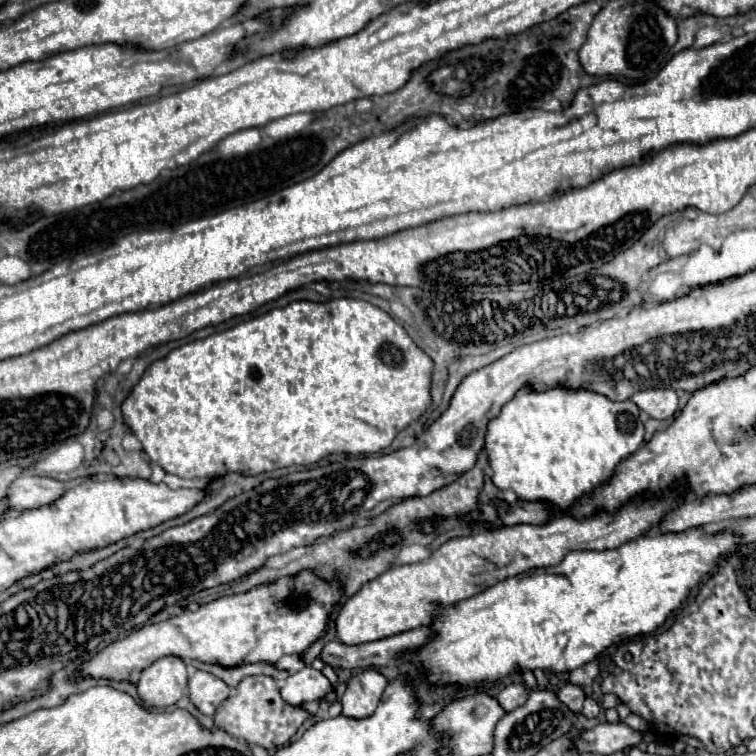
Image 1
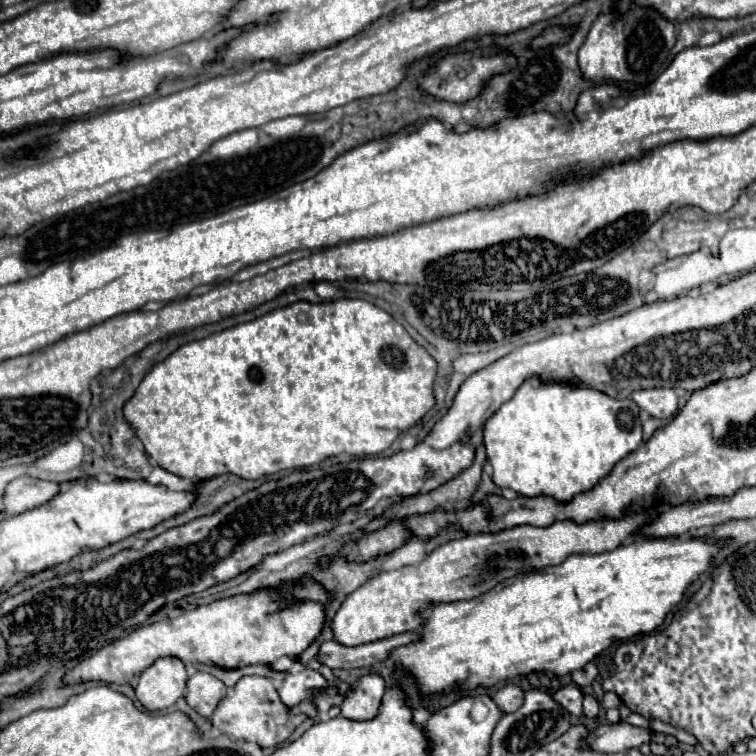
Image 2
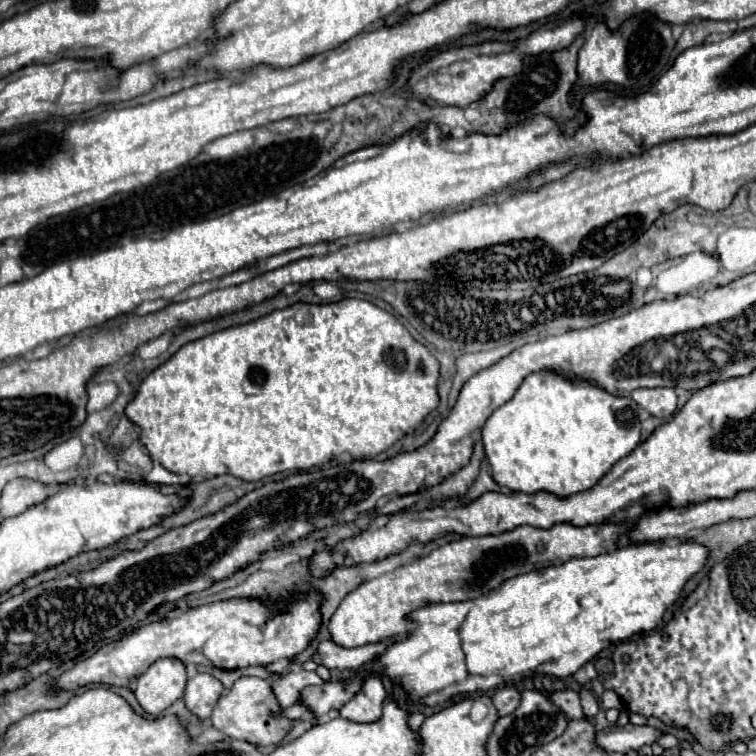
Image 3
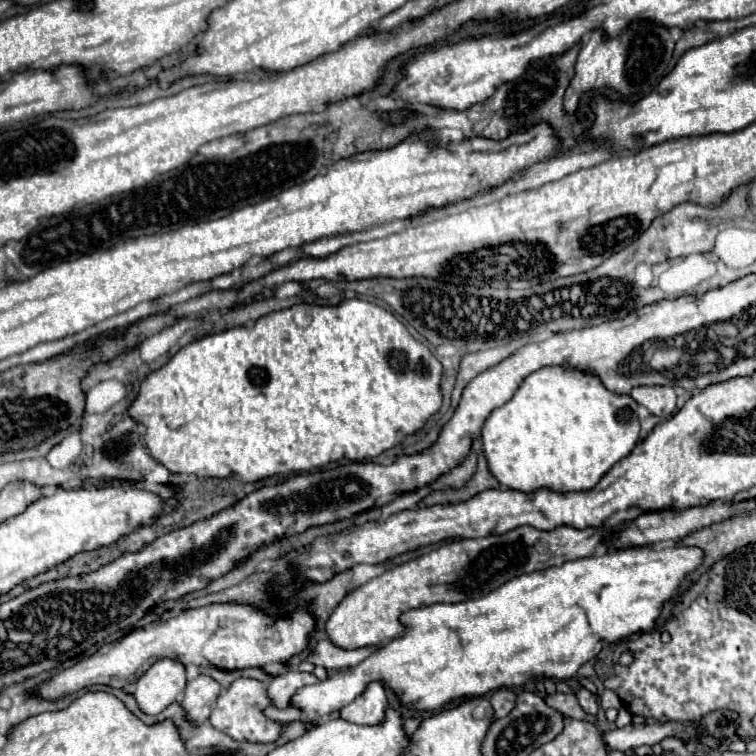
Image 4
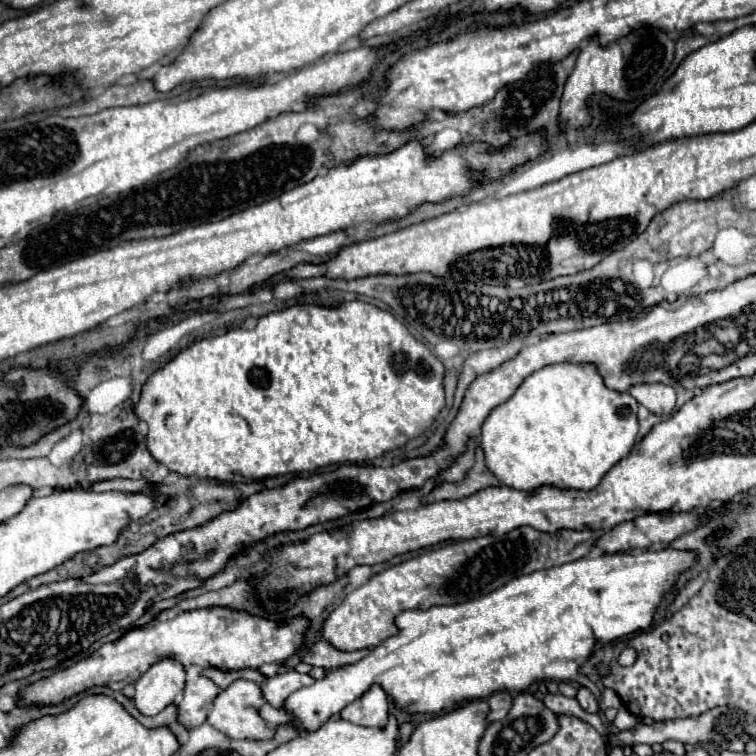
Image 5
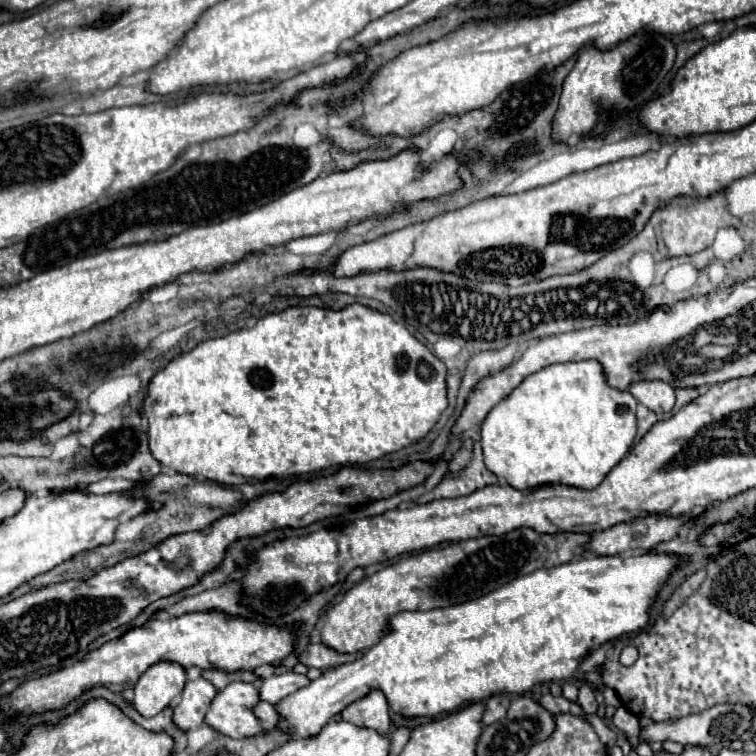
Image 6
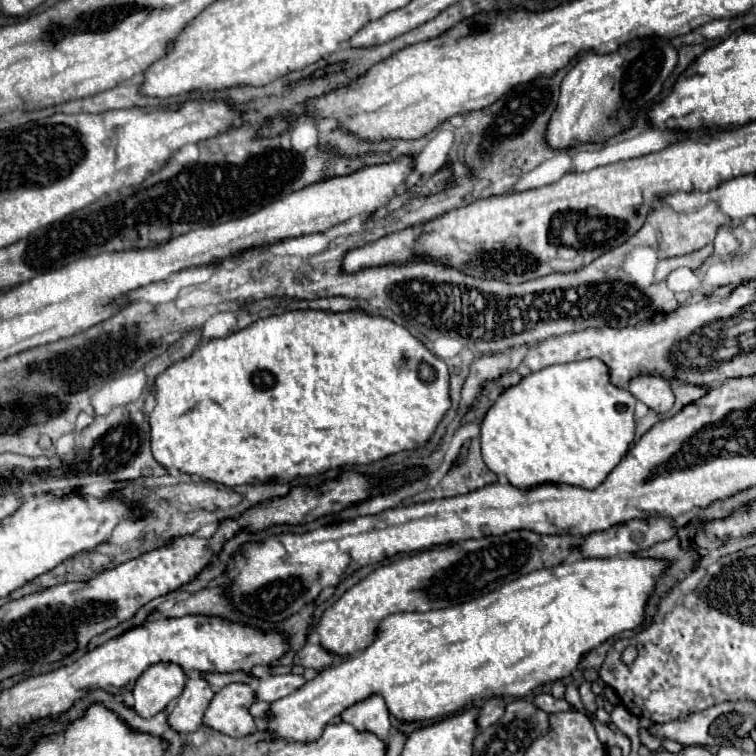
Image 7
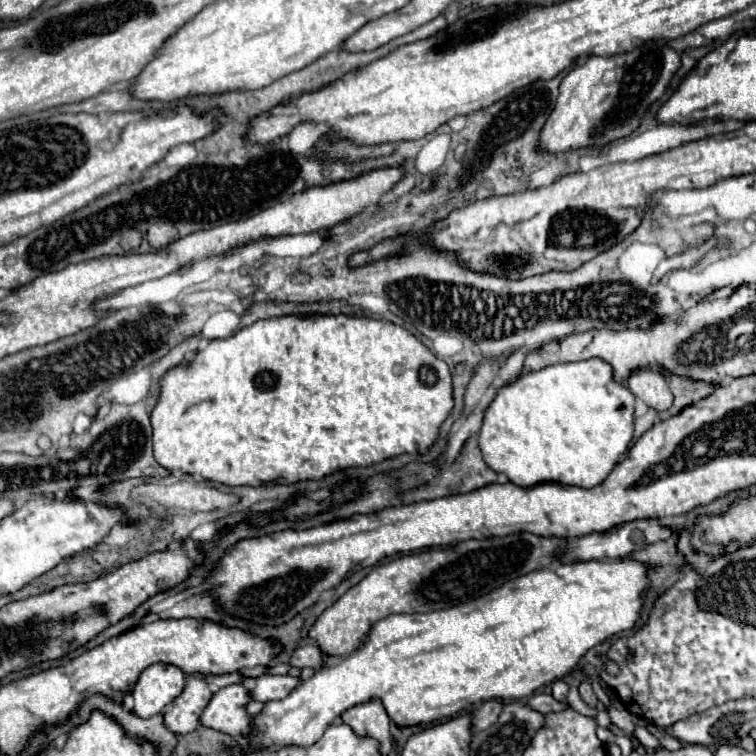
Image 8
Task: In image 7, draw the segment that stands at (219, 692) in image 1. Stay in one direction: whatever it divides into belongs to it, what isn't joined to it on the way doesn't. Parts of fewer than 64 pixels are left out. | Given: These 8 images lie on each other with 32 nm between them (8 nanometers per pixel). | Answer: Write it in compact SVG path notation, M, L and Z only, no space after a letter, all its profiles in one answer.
M204 678L188 680L184 686L184 692L180 694L178 704L170 710L168 722L174 730L180 734L194 732L202 726L202 716L214 698L214 690Z

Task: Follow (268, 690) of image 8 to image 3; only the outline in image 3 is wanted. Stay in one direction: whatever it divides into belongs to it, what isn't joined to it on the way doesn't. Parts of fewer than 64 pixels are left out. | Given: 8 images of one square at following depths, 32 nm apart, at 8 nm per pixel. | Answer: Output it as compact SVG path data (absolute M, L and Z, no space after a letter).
M300 670L300 672L288 672L284 674L278 682L274 682L274 694L280 702L282 708L290 708L292 704L298 704L300 694L304 688L308 686L318 686L324 684L324 680L316 674L316 672L308 672L308 670Z

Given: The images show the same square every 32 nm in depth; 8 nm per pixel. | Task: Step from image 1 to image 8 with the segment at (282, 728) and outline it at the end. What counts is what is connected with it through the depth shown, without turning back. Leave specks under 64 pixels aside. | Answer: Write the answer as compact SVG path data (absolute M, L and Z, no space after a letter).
M232 684L220 688L206 710L202 712L202 726L220 730L228 736L244 736L252 732L252 718L246 712L246 704L250 702L250 690L242 684Z

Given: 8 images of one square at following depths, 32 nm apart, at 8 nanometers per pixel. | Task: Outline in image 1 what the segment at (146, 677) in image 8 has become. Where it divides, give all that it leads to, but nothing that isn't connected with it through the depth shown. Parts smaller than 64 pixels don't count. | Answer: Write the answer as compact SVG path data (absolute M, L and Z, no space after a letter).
M164 656L142 670L138 680L138 696L154 706L174 706L186 694L188 672L186 664L178 656Z

